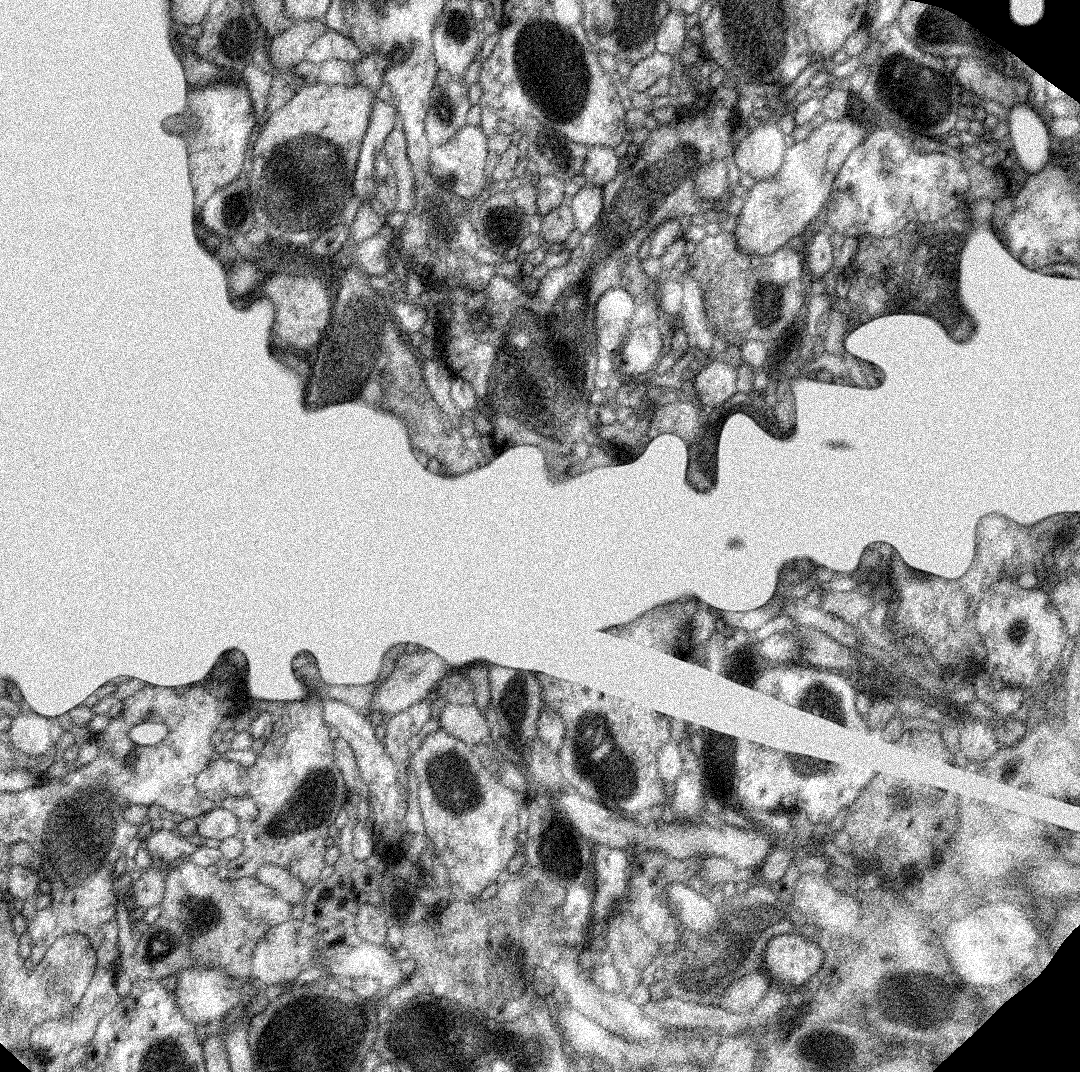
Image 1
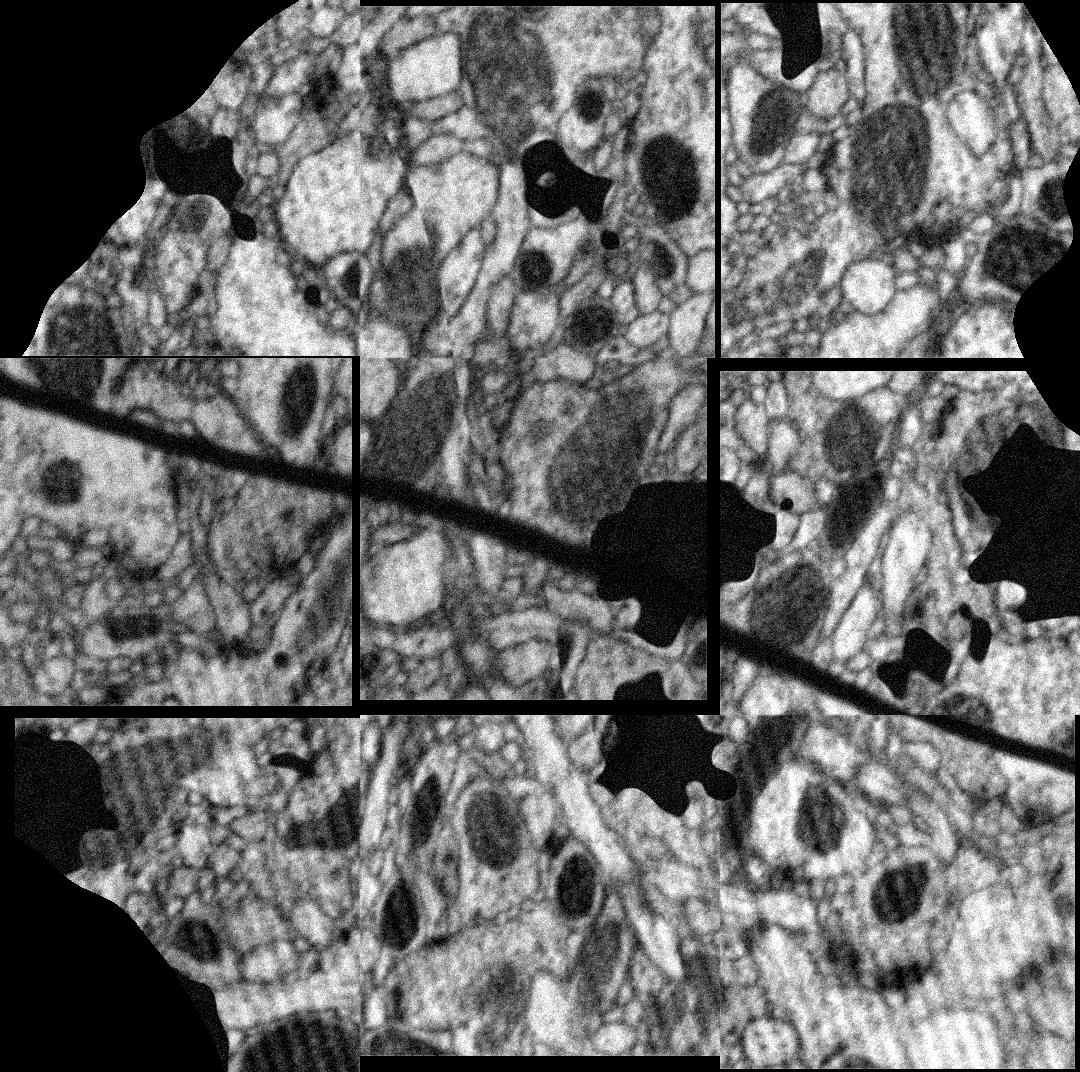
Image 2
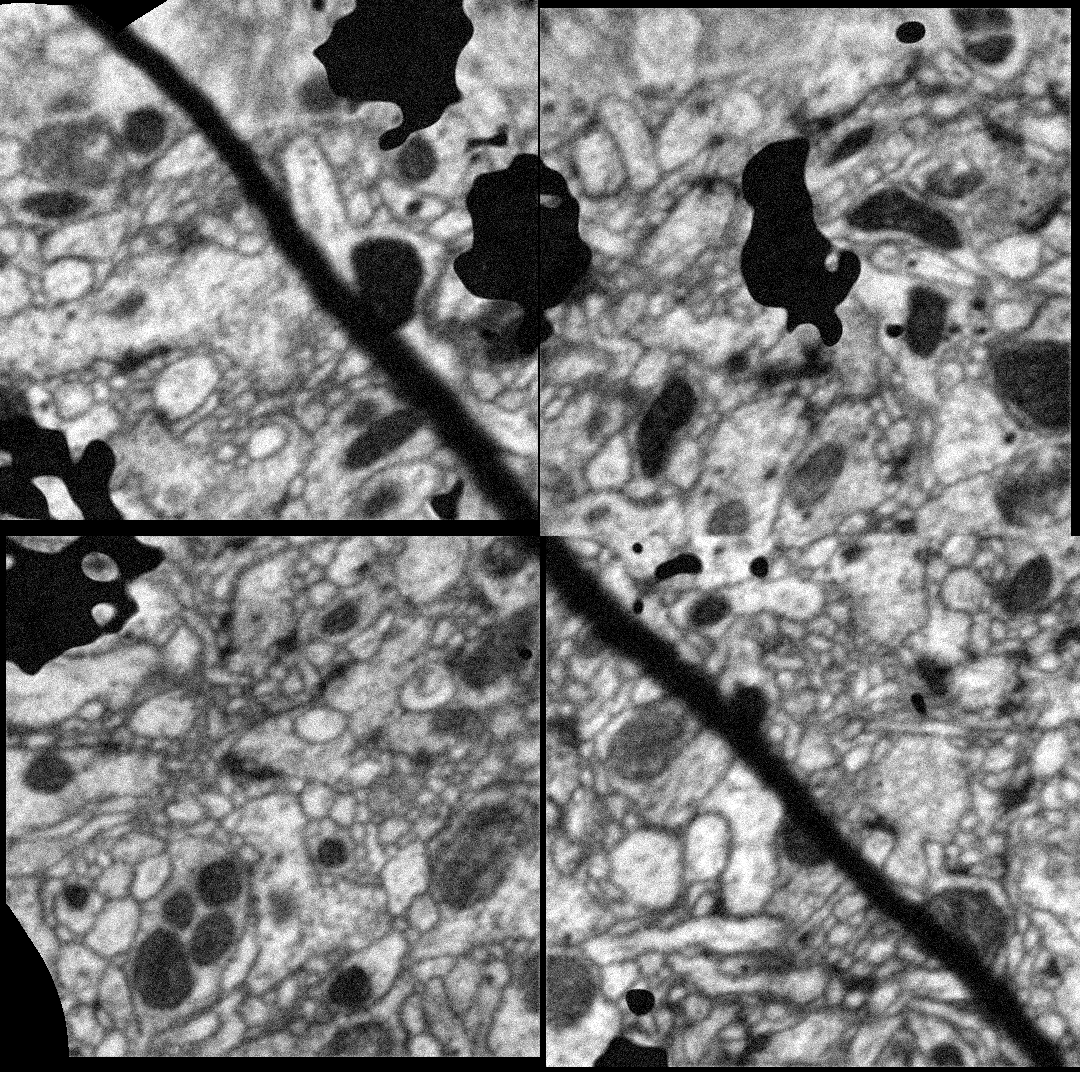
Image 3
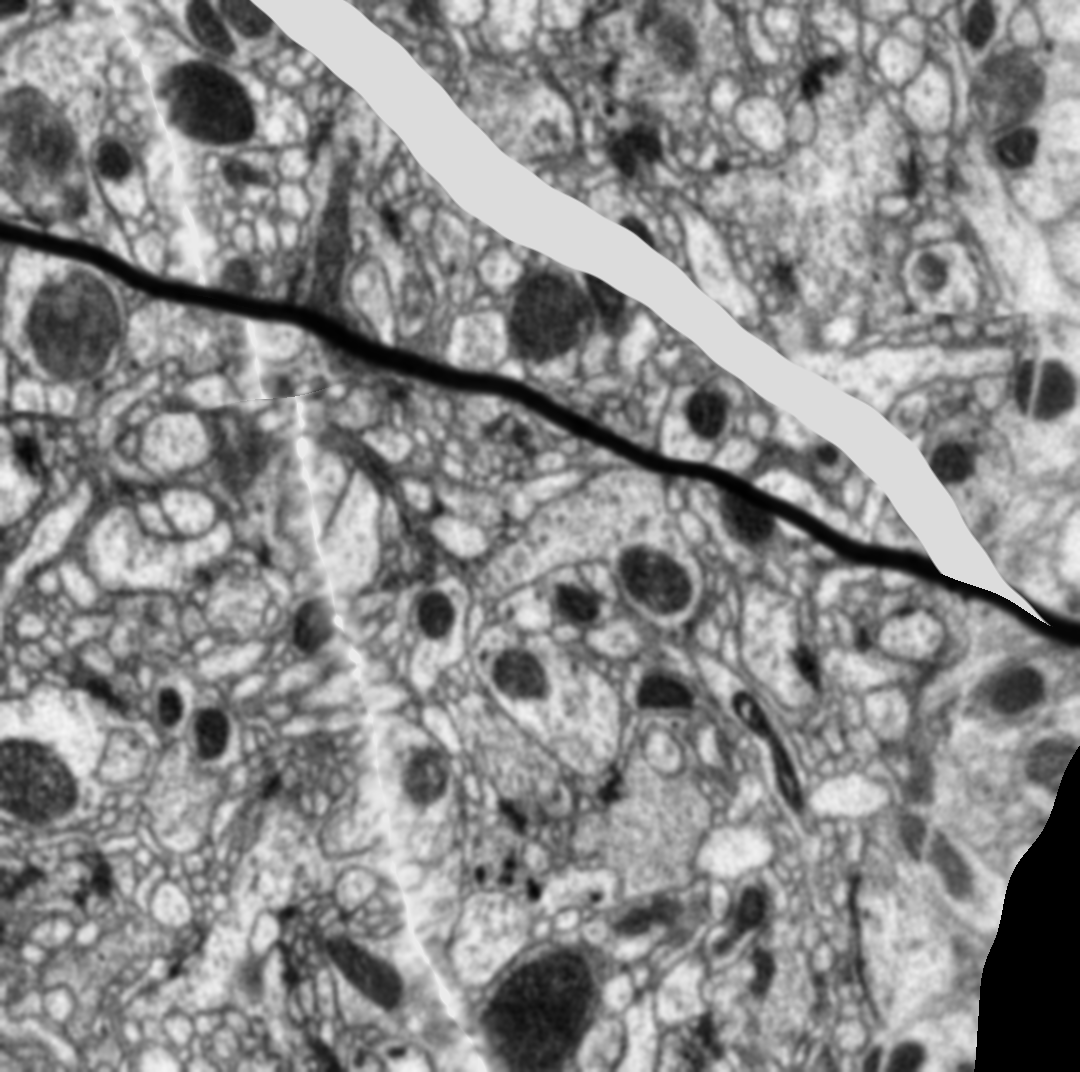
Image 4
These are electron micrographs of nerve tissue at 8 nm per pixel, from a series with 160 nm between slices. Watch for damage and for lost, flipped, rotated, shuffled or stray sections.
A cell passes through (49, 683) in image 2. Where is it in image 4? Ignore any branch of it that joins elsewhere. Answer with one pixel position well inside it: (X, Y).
(170, 906)

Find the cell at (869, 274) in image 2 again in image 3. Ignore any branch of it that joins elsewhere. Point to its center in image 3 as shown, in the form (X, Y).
(170, 715)

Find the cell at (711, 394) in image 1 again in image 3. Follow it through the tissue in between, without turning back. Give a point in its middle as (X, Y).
(353, 558)

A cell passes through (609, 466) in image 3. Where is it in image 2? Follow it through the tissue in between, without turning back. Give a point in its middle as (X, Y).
(585, 749)

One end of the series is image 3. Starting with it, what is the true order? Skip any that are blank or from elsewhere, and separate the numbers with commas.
3, 4, 1, 2

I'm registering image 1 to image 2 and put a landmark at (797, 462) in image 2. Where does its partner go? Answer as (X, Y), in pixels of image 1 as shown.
(714, 324)

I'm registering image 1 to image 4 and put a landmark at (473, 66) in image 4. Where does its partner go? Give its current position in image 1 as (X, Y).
(741, 221)

